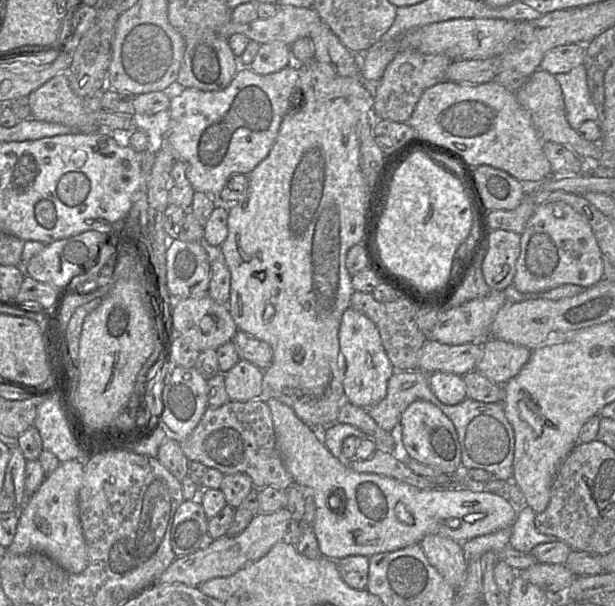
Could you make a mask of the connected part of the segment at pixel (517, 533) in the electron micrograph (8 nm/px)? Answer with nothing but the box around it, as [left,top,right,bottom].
[510,506,559,553]

